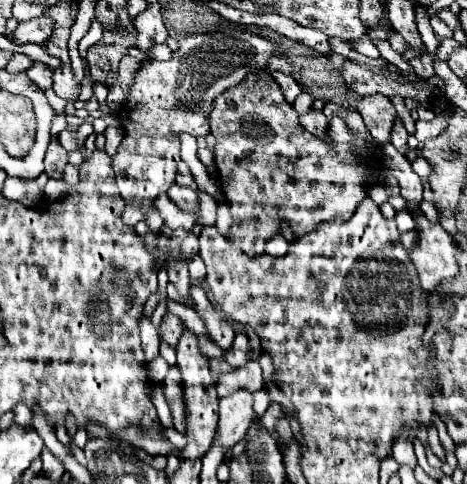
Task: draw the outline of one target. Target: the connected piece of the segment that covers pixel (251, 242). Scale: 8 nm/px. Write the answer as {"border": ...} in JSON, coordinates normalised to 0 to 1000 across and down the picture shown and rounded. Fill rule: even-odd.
{"border":[[[537,149],[520,174],[478,190],[456,211],[448,248],[452,273],[465,291],[458,326],[469,384],[495,421],[499,442],[499,467],[486,479],[486,492],[499,492],[512,512],[537,529],[559,521],[580,488],[597,483],[606,459],[615,459],[636,488],[649,488],[670,479],[687,459],[717,455],[717,446],[747,450],[769,417],[786,409],[786,351],[794,347],[794,322],[773,314],[760,318],[760,273],[739,256],[734,244],[717,240],[700,260],[700,289],[664,277],[645,260],[627,219],[610,211],[606,194],[597,190],[597,174],[580,165],[576,149]]]}

